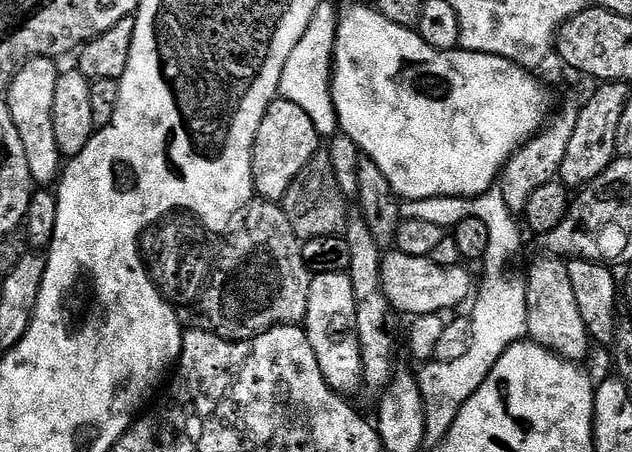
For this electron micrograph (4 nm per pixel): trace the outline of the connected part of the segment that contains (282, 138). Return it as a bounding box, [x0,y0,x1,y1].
[252,99,321,202]

